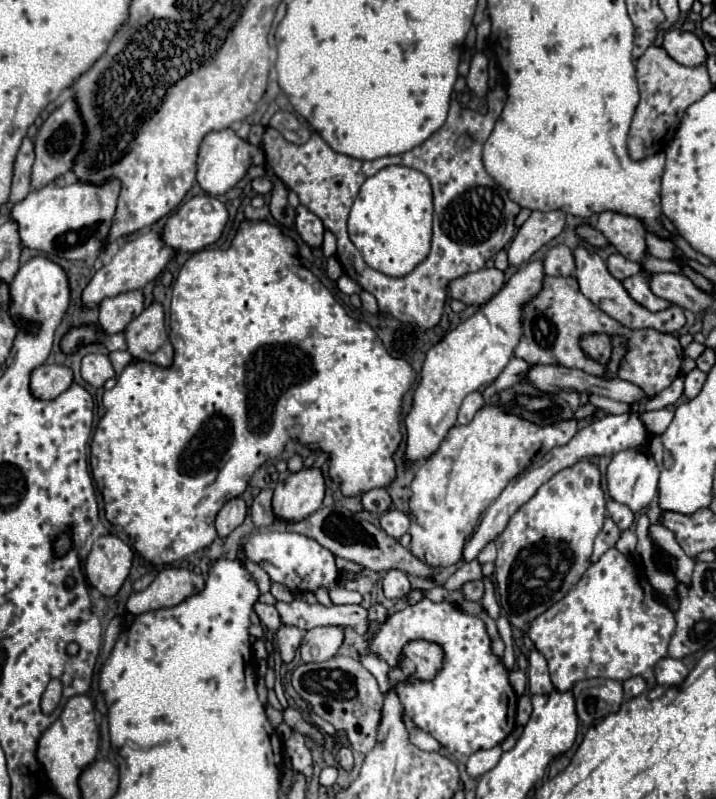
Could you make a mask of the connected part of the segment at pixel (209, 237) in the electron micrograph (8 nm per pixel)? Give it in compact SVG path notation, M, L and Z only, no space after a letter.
M199 194L199 196L189 198L187 202L183 202L179 206L179 210L167 218L163 232L161 232L161 240L177 252L199 252L205 246L219 240L219 236L225 228L225 222L227 222L227 208L215 196Z

